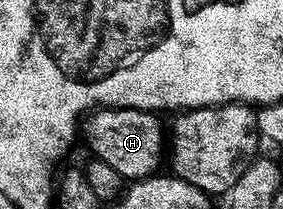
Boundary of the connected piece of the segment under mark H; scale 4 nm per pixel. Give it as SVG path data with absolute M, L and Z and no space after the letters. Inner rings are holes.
M99 107L81 121L80 136L86 139L93 155L112 166L123 181L145 180L163 167L164 153L168 148L168 136L164 124L157 120L153 111L144 108Z

